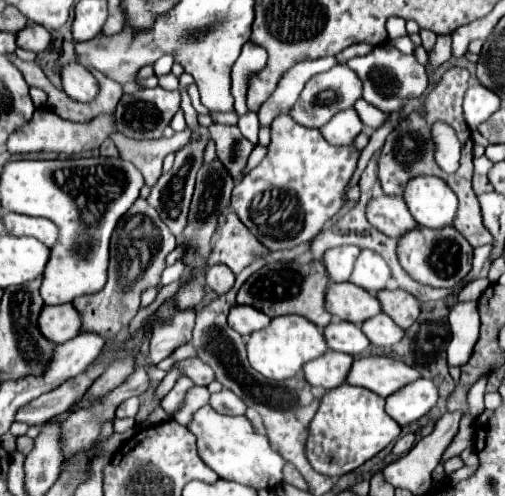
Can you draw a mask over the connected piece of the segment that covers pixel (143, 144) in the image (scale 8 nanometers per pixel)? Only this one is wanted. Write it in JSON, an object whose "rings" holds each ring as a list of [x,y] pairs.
{"rings":[[[186,128],[180,134],[174,134],[172,140],[132,140],[124,134],[110,136],[120,150],[120,156],[134,164],[143,175],[146,186],[154,186],[162,174],[163,160],[166,154],[176,150],[176,144],[186,144],[190,140],[190,130]]]}

